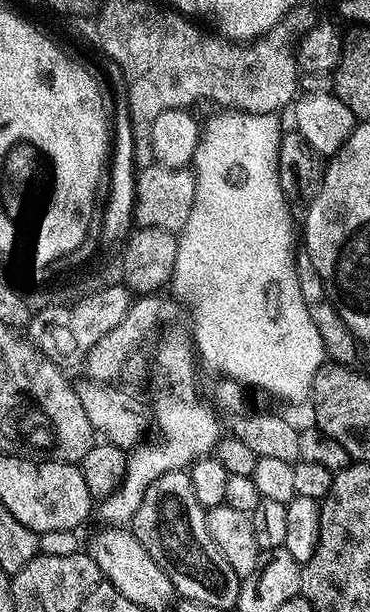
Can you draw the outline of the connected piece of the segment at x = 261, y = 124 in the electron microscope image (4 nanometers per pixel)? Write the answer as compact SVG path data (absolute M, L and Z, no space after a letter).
M234 110L216 111L216 116L212 118L208 124L202 125L199 134L199 145L196 148L196 154L193 161L193 171L195 173L195 201L193 202L193 210L189 214L189 222L185 222L183 231L178 233L179 249L177 250L177 262L175 263L175 272L171 276L170 285L177 291L183 292L185 299L191 301L191 320L195 323L195 332L193 331L193 343L197 349L198 355L211 368L216 368L223 376L228 376L231 382L236 385L245 386L248 384L251 388L260 388L263 392L268 392L271 396L276 396L279 400L303 400L306 401L311 395L311 387L313 386L313 378L317 374L317 370L325 363L325 353L323 351L323 343L321 342L321 334L317 334L317 326L313 326L313 318L309 318L309 310L305 306L305 298L301 298L301 286L297 282L297 266L293 263L293 257L296 255L297 248L291 245L291 239L296 239L297 232L291 227L294 226L295 220L291 217L292 205L289 203L287 196L281 190L281 182L279 181L279 137L281 135L281 127L279 128L280 117L275 114L253 114L252 112L237 112Z

